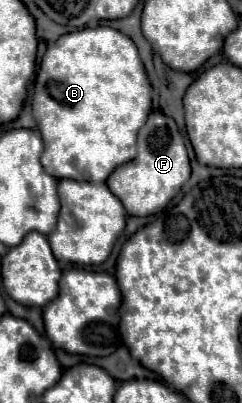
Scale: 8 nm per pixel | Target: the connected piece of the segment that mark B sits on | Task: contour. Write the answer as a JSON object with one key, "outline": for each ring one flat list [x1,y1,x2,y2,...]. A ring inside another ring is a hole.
{"outline":[[110,26,82,28,60,36,48,46,36,74,32,110,44,140,40,162,44,170,62,180,106,182,110,172,136,156,136,136,152,110,152,86,134,42]]}

